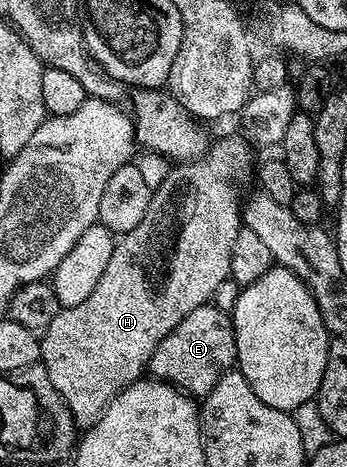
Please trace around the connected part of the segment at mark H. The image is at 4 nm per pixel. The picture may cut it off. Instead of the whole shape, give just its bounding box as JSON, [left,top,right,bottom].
[40,138,254,425]

